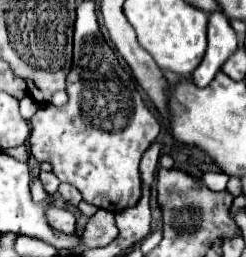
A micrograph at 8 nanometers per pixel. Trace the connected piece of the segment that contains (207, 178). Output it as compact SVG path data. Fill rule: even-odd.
M209 171L209 173L203 175L201 181L207 183L211 191L223 191L225 185L227 185L227 181L229 181L229 175L223 173L223 171Z

